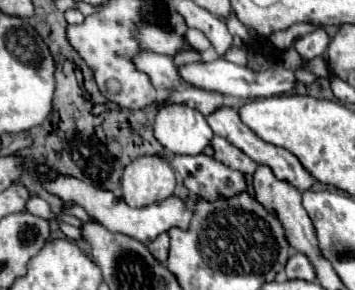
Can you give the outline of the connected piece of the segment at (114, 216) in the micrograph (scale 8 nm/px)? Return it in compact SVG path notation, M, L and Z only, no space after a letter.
M57 177L55 181L45 181L45 187L47 187L47 191L55 193L63 201L73 201L73 203L81 205L91 217L95 217L109 231L121 233L121 235L129 235L129 237L133 237L133 239L137 239L141 243L149 243L149 241L157 239L157 235L169 231L171 227L181 227L181 229L189 227L189 221L193 217L193 211L189 209L187 201L179 199L175 195L169 197L169 199L151 203L147 207L135 209L135 207L129 207L121 195L97 189L95 185L81 183L79 179L73 179L73 177Z

